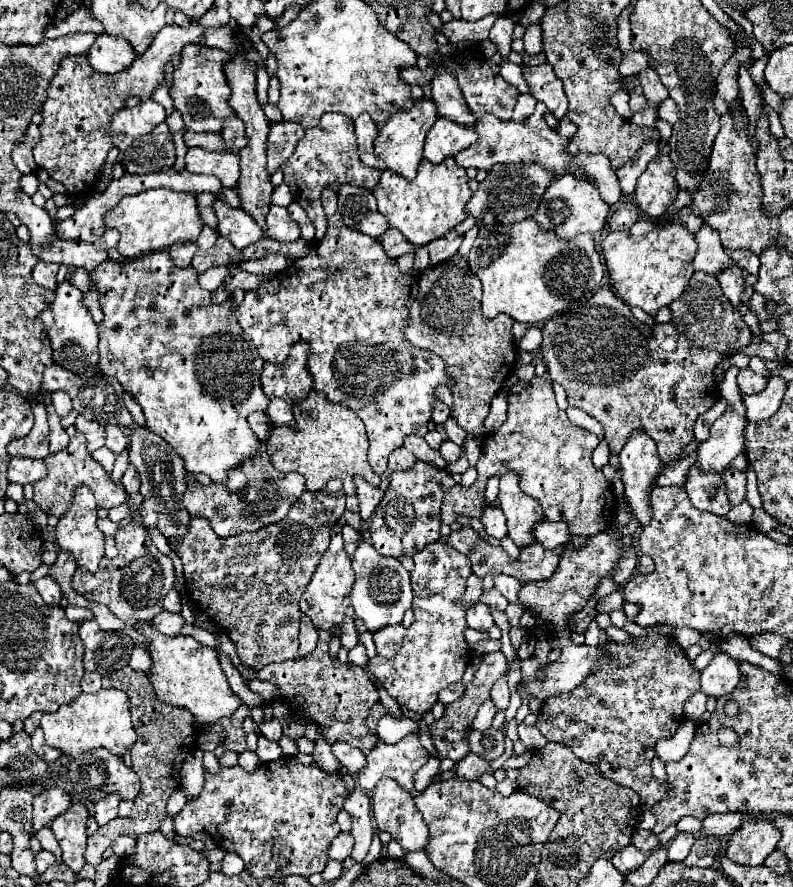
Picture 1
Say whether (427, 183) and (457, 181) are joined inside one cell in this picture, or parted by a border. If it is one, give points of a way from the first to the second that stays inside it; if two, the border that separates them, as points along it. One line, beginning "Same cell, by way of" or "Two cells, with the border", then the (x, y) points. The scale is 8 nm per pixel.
Same cell, by way of (442, 183)

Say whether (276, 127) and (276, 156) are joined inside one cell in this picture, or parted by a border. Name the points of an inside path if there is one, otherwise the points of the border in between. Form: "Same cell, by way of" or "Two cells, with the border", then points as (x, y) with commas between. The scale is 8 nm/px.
Same cell, by way of (280, 142)

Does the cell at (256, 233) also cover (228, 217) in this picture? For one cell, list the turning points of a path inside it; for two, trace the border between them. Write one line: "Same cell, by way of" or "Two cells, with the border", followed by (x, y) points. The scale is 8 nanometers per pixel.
Same cell, by way of (242, 221)

